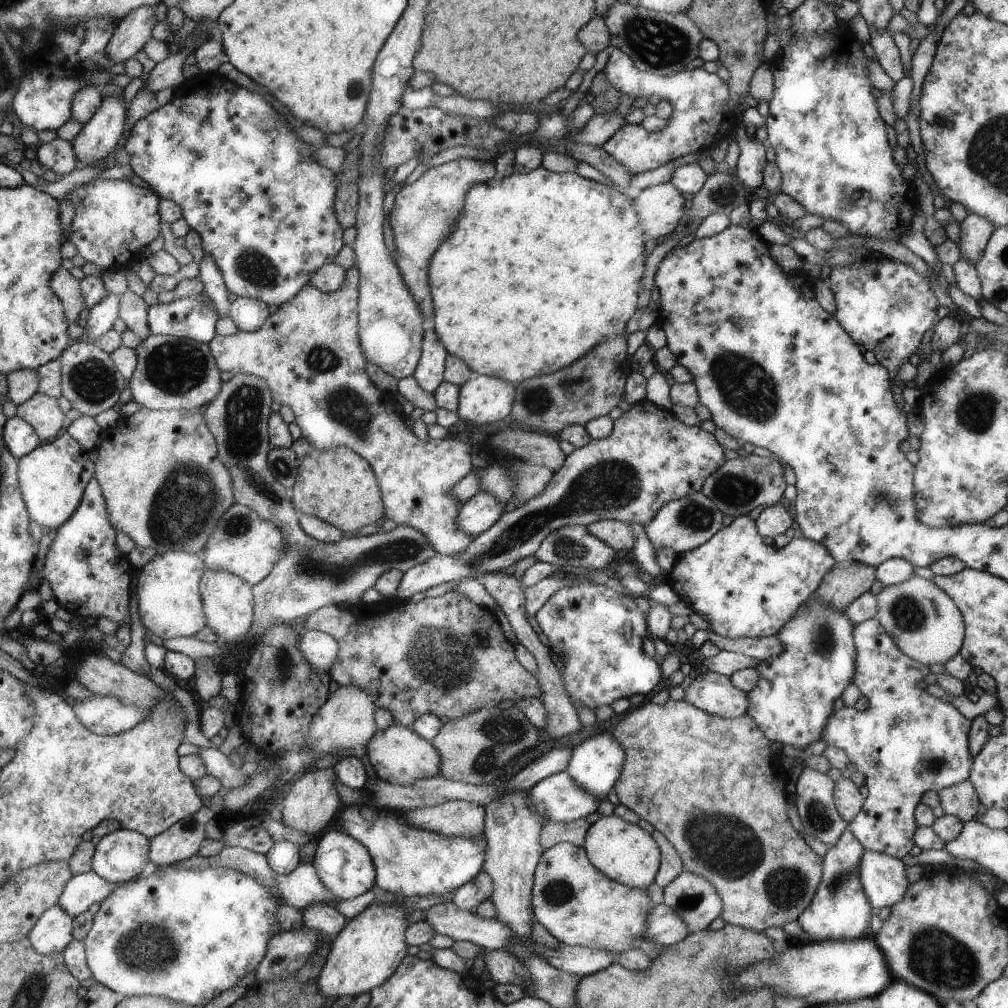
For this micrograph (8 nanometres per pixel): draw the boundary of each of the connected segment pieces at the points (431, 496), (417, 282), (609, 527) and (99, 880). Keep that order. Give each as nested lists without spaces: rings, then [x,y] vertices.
[[[356,264],[346,270],[346,280],[332,293],[323,293],[306,283],[297,294],[286,303],[277,307],[277,311],[267,315],[254,331],[236,331],[228,336],[215,335],[208,344],[222,371],[233,375],[243,373],[263,379],[269,387],[272,401],[287,405],[294,414],[294,422],[299,426],[301,438],[319,450],[346,446],[349,450],[362,455],[376,478],[382,493],[382,505],[385,514],[396,525],[415,527],[426,535],[427,542],[435,553],[457,556],[470,544],[472,536],[458,529],[457,518],[462,504],[451,494],[451,487],[473,468],[470,462],[471,443],[454,438],[443,440],[420,440],[413,436],[403,424],[401,413],[393,412],[393,400],[385,391],[381,392],[366,373],[366,358],[358,337],[358,282],[360,278]]]
[[[458,158],[424,170],[414,182],[401,185],[395,192],[393,206],[389,212],[389,224],[394,230],[397,246],[395,263],[398,264],[407,290],[425,318],[433,315],[428,285],[428,262],[446,236],[453,232],[471,185],[488,181],[493,176],[494,166],[489,160]]]
[[[613,519],[595,521],[585,526],[595,538],[607,543],[616,553],[620,550],[626,552],[634,546],[633,525],[622,523]]]
[[[89,871],[85,874],[73,875],[73,878],[69,880],[61,898],[58,903],[73,917],[83,914],[88,908],[91,908],[95,902],[103,902],[116,888],[119,888],[122,883],[118,885],[103,877],[100,877],[95,871]]]

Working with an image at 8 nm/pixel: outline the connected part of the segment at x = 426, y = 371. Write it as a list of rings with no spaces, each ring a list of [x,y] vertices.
[[[433,329],[422,331],[422,354],[419,357],[417,368],[412,376],[419,388],[425,392],[432,392],[438,388],[445,369],[445,360],[448,352],[446,347],[439,342],[438,335]]]

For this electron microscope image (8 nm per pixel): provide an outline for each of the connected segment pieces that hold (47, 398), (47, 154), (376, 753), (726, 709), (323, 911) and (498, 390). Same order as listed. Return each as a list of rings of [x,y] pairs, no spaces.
[[[41,391],[18,405],[17,414],[35,427],[41,440],[54,440],[65,420],[65,413],[59,408],[57,398]]]
[[[59,136],[48,143],[40,144],[35,151],[40,163],[57,174],[69,174],[79,166],[74,144]]]
[[[390,724],[386,729],[376,730],[367,746],[360,753],[366,756],[377,779],[391,784],[410,785],[413,781],[439,775],[441,760],[438,750],[427,739],[415,734],[410,727]]]
[[[713,671],[696,676],[684,688],[682,700],[722,719],[741,717],[749,709],[749,695],[735,687],[728,676]]]
[[[314,903],[300,917],[300,925],[327,935],[337,935],[346,924],[346,918],[334,907]]]
[[[477,375],[458,387],[459,419],[473,425],[503,420],[514,402],[515,385],[497,377]]]

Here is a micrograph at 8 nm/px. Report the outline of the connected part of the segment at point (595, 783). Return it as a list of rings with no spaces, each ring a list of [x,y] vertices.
[[[601,731],[572,748],[566,771],[584,791],[601,801],[605,800],[607,793],[614,786],[614,782],[618,780],[624,760],[625,750],[622,745],[609,731]]]

